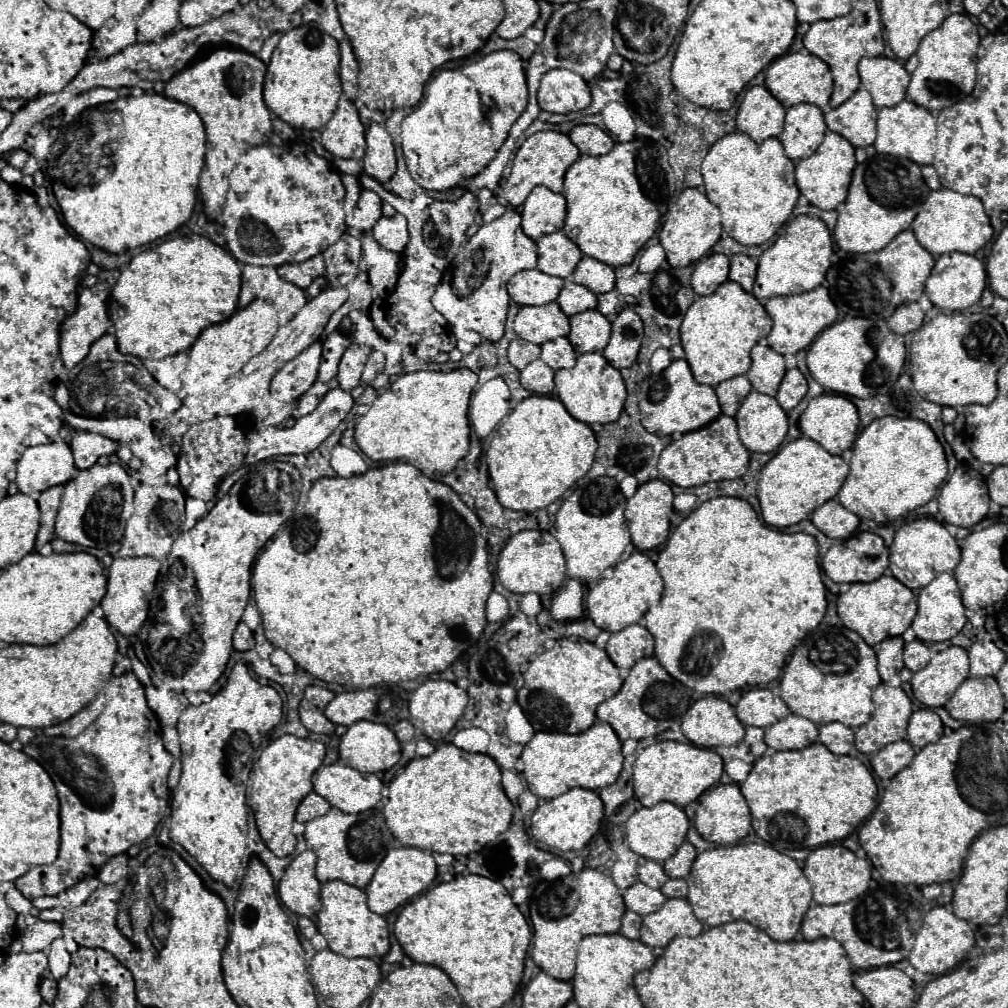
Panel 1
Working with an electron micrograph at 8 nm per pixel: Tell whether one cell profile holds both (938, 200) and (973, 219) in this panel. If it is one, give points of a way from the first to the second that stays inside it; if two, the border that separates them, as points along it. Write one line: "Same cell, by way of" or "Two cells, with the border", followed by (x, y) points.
Same cell, by way of (947, 201)

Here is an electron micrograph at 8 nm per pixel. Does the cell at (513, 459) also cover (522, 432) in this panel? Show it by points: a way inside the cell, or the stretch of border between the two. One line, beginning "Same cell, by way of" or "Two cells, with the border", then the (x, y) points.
Same cell, by way of (520, 445)

